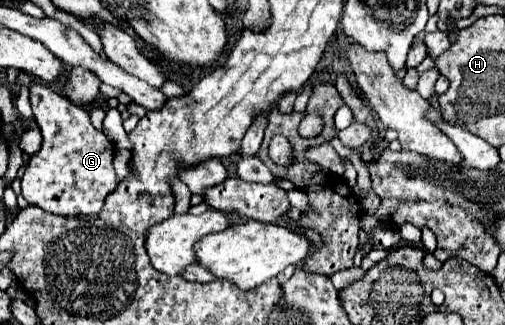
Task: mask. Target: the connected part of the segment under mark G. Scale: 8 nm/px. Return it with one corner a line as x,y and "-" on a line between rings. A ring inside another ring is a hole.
34,83
30,87
30,103
44,141
40,151
32,155
26,173
22,175
24,199
56,215
96,215
104,205
106,195
112,193
118,183
112,167
114,143
102,131
92,127
86,109
80,109
48,85

